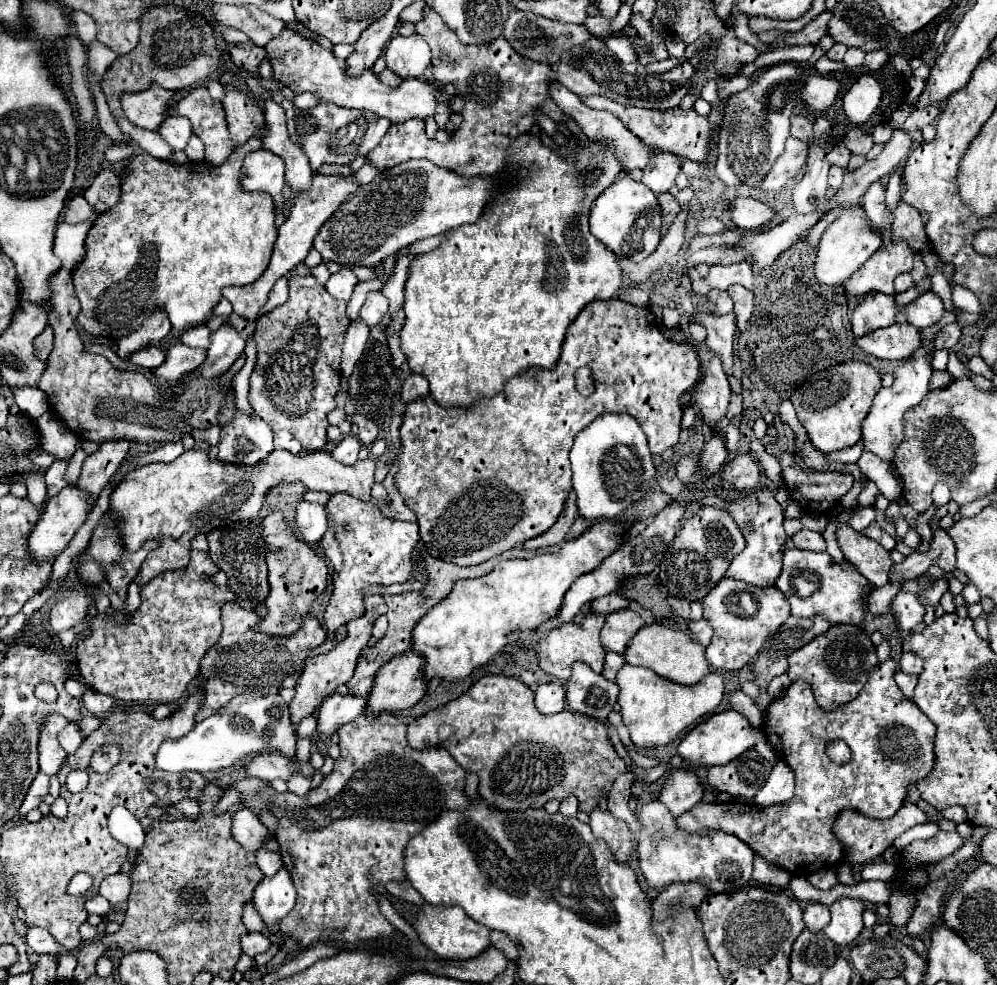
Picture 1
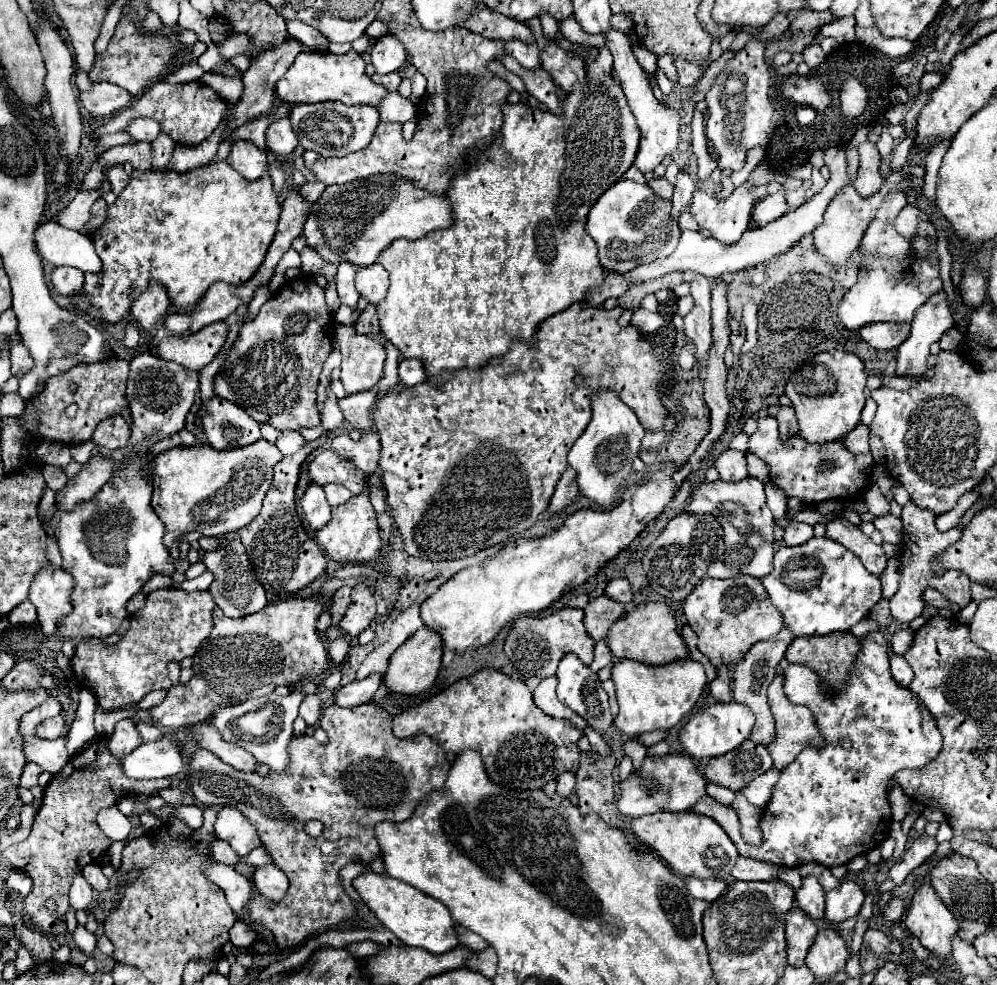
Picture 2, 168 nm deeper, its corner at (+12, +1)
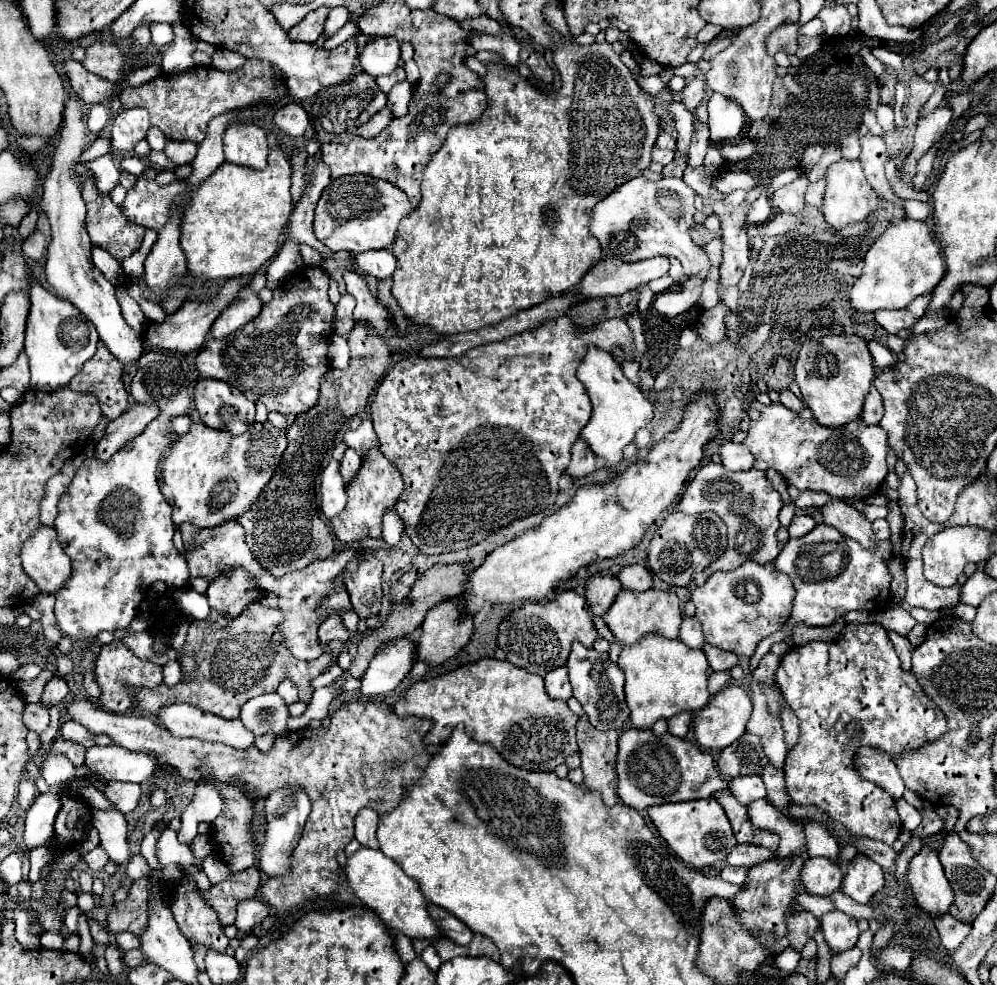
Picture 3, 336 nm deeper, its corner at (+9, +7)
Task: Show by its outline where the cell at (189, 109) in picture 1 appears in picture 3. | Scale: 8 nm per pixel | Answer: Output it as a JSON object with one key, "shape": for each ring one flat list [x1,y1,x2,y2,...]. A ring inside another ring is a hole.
{"shape":[[247,59,243,69,233,73,223,73,211,67,193,67,183,75,161,73,149,83,139,87,125,87,119,95,121,107,143,107,151,115,151,125,159,127,167,139,201,143,205,137,207,123,219,115,233,109,257,105,261,101,281,101,287,95,285,87,273,81,271,65,257,59]]}

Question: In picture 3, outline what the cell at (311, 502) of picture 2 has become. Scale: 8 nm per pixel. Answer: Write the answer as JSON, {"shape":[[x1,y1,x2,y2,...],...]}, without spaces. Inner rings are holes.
{"shape":[[331,459,323,469,321,477,321,513,327,519,333,519,337,517,337,513,343,511,345,503,347,495,345,495,345,483,339,475,339,461]]}

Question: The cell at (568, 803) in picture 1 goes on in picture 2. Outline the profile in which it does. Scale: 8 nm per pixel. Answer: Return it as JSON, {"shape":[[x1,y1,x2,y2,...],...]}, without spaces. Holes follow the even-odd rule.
{"shape":[[572,771,560,773,560,775,558,775,558,789,556,789,556,791,558,791,560,795,566,795,566,797,568,797,568,795,572,793,572,789,574,789,574,777,576,777,576,775,574,775]]}

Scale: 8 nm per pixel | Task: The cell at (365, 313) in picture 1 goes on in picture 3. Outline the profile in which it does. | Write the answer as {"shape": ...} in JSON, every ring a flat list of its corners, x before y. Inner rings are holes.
{"shape":[[385,249,361,253,357,255,357,263,363,269,363,273,373,275,377,279,385,279,389,277,389,273,395,271,395,257]]}

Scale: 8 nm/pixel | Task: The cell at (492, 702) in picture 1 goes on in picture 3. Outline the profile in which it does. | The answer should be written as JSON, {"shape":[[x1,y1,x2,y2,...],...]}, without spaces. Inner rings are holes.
{"shape":[[481,659,437,679,419,681,393,705,393,711,399,717,415,715,429,719,433,727,425,737,427,745,443,745,451,731,463,723,471,739,489,743,505,761,525,771,553,771,565,763,567,755,577,751,577,715,565,701,549,699,543,677,527,673,509,661]]}

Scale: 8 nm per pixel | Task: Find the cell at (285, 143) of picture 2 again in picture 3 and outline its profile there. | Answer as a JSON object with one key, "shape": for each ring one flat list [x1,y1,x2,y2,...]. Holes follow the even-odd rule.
{"shape":[[287,103,287,105,279,107,275,111,273,121,289,137,303,137,305,129,309,125,309,117,307,117,305,109,301,105,297,105,297,103]]}

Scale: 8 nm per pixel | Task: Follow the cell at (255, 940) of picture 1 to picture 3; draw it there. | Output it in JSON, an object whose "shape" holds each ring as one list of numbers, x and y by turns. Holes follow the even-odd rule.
{"shape":[[259,899,241,901,241,905,237,907,235,927,243,933,251,933,251,929,255,925,259,925,267,915,269,915,269,907,265,903,261,903]]}

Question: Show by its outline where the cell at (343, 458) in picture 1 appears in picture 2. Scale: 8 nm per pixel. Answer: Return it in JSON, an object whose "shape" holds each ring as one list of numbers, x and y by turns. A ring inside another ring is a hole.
{"shape":[[368,431,358,441,352,441,348,433,340,433,332,439,332,449,348,461,354,461,356,467,362,469,366,475,372,475,378,465,380,455,380,439,378,433]]}

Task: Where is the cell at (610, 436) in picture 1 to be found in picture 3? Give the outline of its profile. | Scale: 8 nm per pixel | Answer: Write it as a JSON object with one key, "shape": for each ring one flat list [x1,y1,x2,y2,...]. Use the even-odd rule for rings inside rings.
{"shape":[[597,347,587,349,587,355,577,369,577,377,585,385,593,405,591,421,581,431,581,439,589,445,597,459,603,459,605,469,613,469,623,459,623,447,633,443,635,433,653,421,653,407,649,399,623,375,621,367,611,359,611,355]]}

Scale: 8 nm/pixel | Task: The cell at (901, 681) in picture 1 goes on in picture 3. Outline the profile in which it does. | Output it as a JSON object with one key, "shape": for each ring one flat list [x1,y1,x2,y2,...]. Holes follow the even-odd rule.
{"shape":[[889,633,889,639,893,641,895,653,897,653,897,657,901,659,901,667,903,667,905,671,909,671,909,669,911,669,913,645,907,641,907,637,901,637,901,635,897,635,897,633]]}

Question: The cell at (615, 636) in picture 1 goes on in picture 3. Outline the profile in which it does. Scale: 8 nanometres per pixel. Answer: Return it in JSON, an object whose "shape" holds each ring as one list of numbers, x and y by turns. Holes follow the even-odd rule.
{"shape":[[611,575,591,577,587,583,587,591,585,591,589,611,595,617,603,617,603,613,613,605,619,591,621,591,621,583,615,577,611,577]]}

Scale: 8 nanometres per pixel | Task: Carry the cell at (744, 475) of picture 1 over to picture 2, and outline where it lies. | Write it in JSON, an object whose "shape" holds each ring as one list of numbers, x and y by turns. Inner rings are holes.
{"shape":[[726,449,716,459,716,469,720,473,722,481,742,481,748,477,746,473,746,455,734,449]]}

